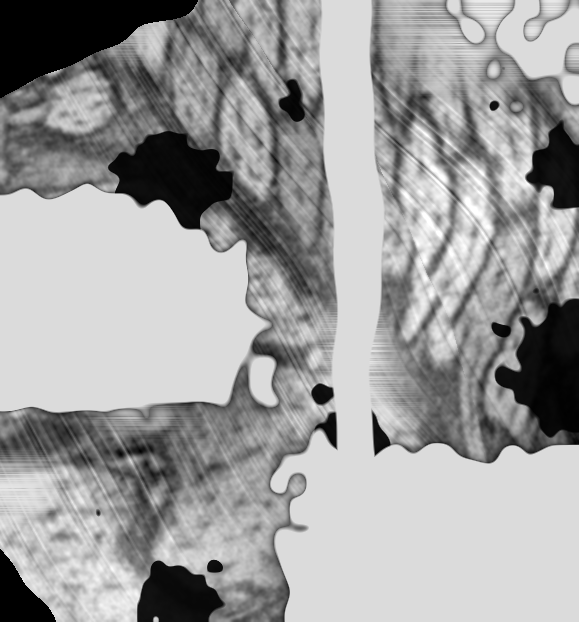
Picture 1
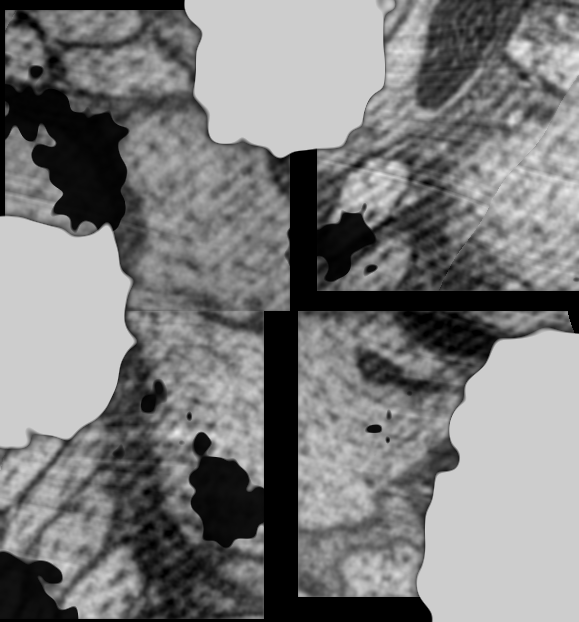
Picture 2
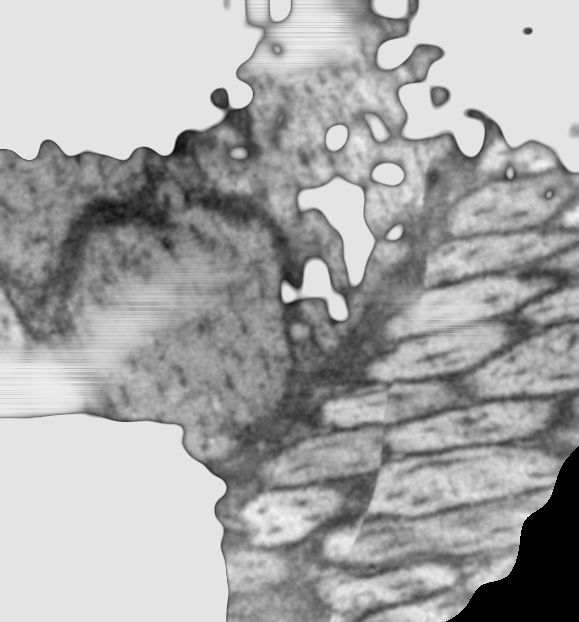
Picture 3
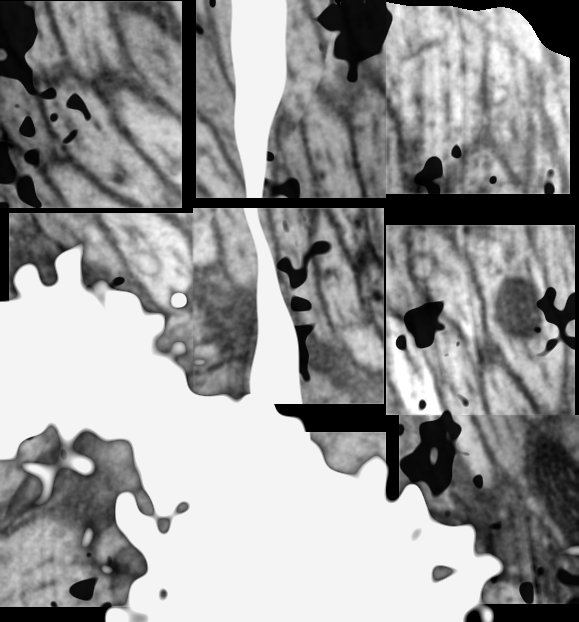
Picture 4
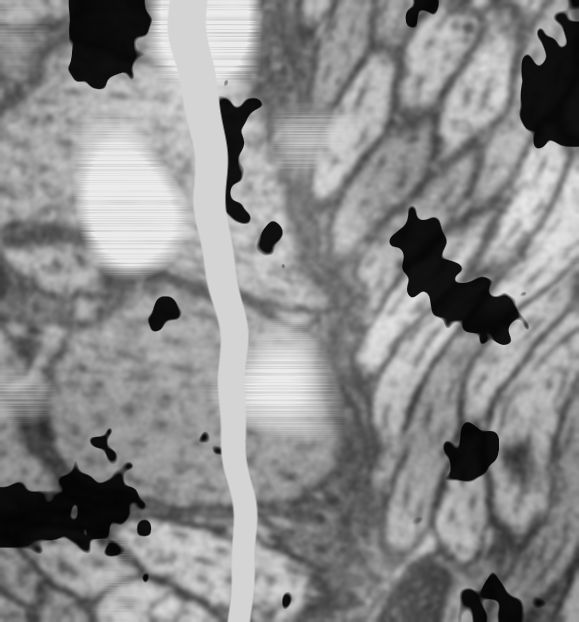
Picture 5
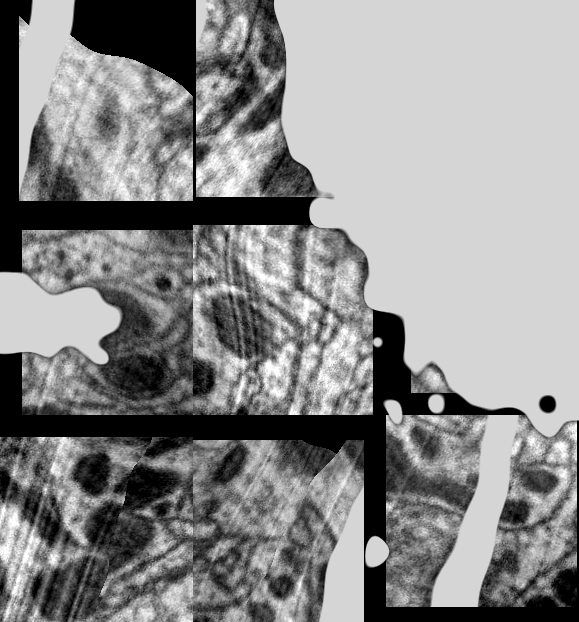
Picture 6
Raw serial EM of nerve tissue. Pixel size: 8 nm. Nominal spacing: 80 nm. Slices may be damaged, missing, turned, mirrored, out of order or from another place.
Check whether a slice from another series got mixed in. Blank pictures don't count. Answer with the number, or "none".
6

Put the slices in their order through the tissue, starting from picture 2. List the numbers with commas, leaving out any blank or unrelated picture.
2, 3, 1, 5, 4

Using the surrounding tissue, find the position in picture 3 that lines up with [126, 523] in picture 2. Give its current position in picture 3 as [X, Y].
[496, 174]

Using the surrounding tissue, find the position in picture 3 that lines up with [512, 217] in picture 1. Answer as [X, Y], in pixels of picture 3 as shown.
[413, 392]

